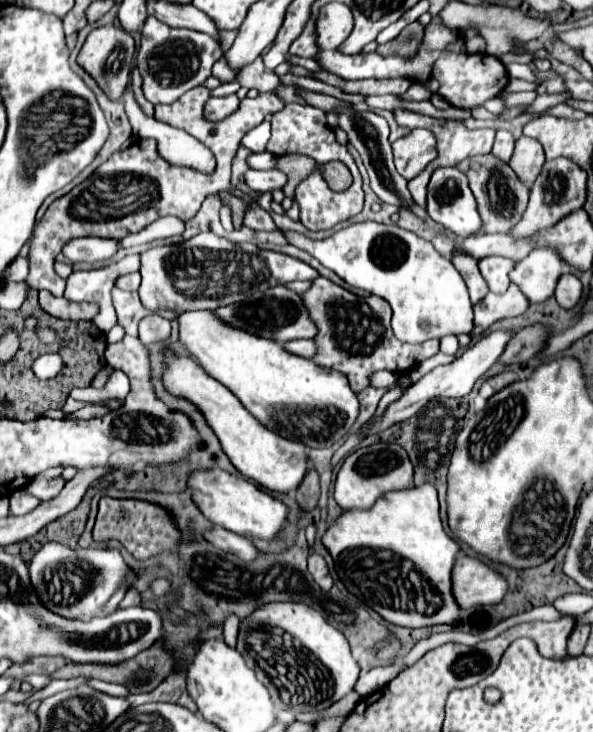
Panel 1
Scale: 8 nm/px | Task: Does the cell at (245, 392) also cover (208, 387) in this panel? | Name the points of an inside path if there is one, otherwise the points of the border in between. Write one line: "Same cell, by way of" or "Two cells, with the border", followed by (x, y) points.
Two cells, with the border (197, 362), (211, 377), (214, 377), (217, 381), (223, 383), (227, 389), (230, 389), (231, 393), (245, 406), (245, 409), (257, 418)

